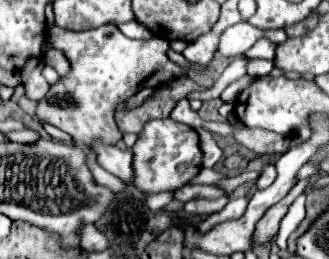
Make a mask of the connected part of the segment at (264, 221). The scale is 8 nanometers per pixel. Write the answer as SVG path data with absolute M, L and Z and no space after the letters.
M310 177L298 181L298 183L294 185L294 189L288 191L288 195L286 195L284 199L280 199L276 205L272 205L272 207L264 213L264 217L262 217L262 219L258 221L258 225L256 225L254 243L266 243L266 241L270 241L270 239L276 235L280 219L286 215L288 207L296 201L296 197L300 197L300 195L304 193L304 189L306 189L308 185L310 185Z

